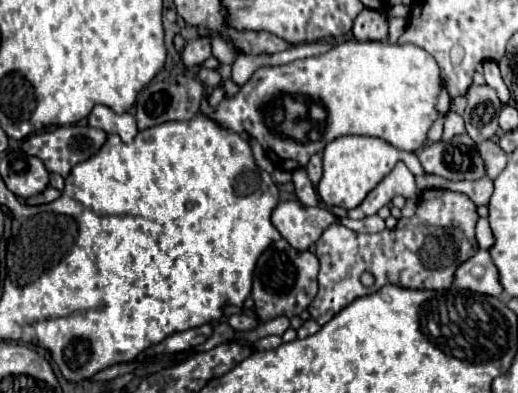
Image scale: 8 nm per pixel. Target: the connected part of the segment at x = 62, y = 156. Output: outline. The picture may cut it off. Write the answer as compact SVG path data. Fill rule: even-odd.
M68 125L68 127L56 127L54 131L30 135L22 143L22 151L42 159L42 163L46 165L46 169L50 173L58 173L58 175L66 177L76 163L82 163L82 161L94 157L94 153L98 153L98 149L104 145L104 141L106 141L106 133L102 129L94 129L90 125Z

